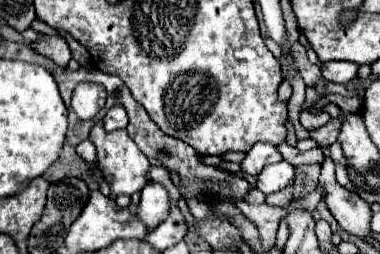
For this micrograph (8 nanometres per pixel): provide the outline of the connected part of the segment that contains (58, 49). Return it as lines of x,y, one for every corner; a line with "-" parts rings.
44,36
42,40
34,42
34,46
36,46
38,54
50,58
54,64
58,64
62,68
66,68
68,62
70,62
70,58
72,58
66,40
58,38
58,36

